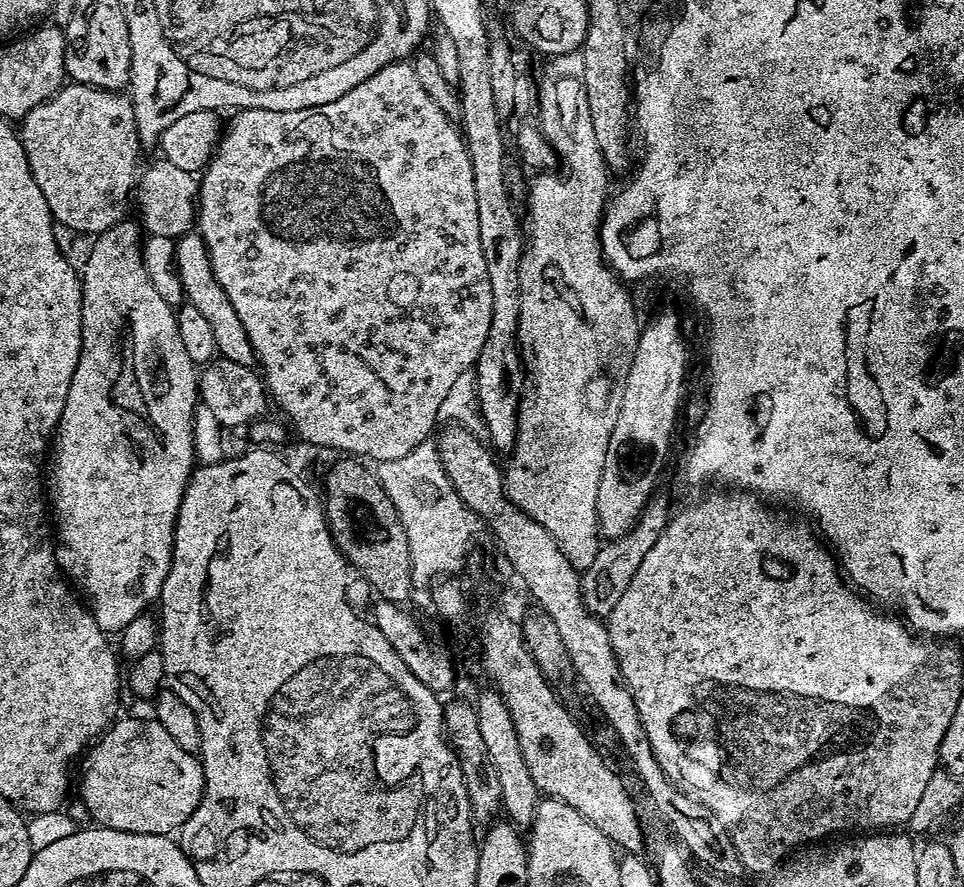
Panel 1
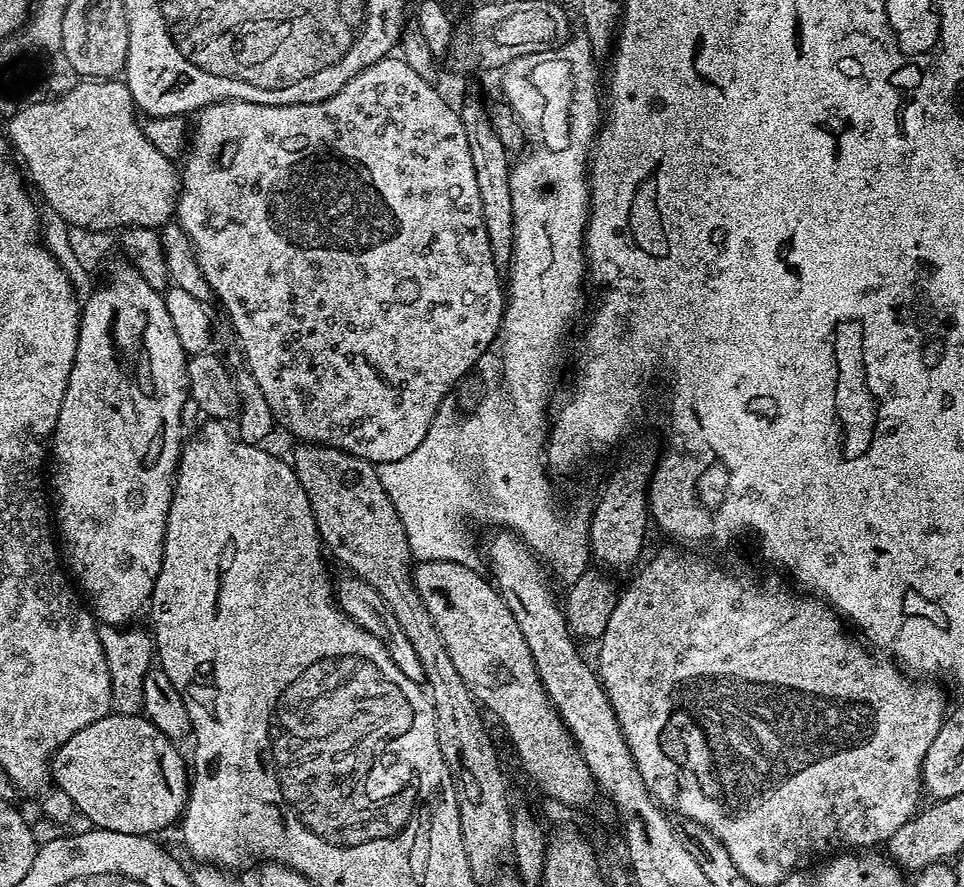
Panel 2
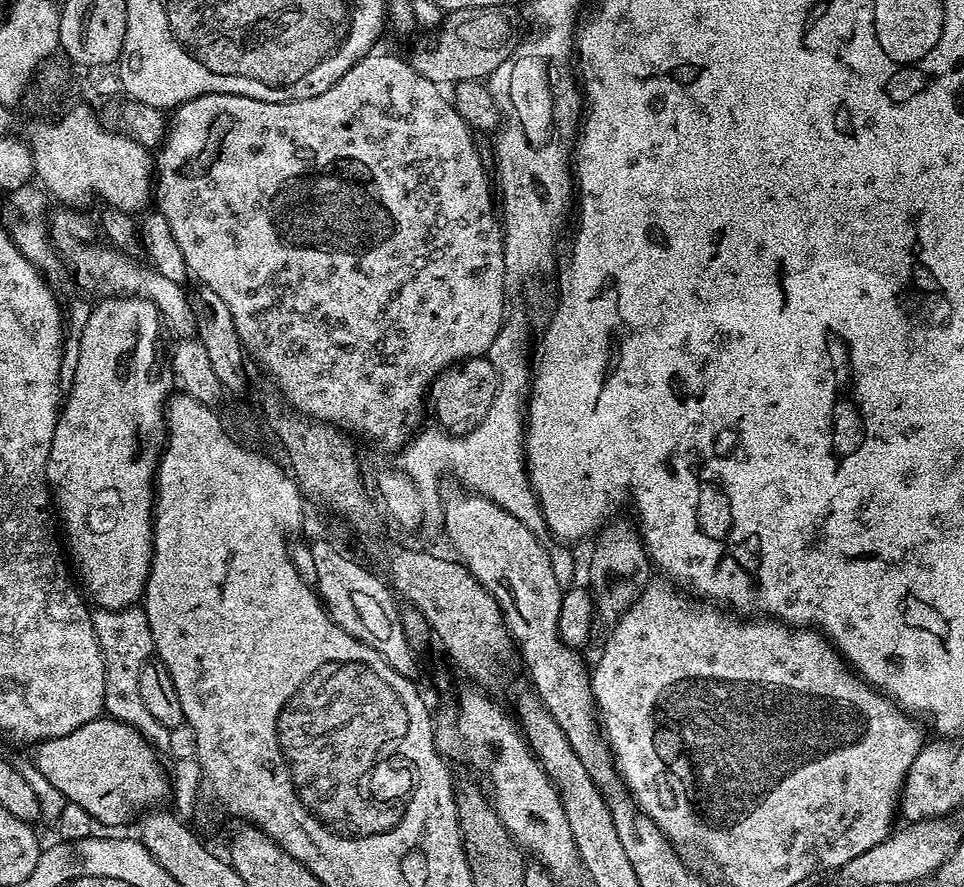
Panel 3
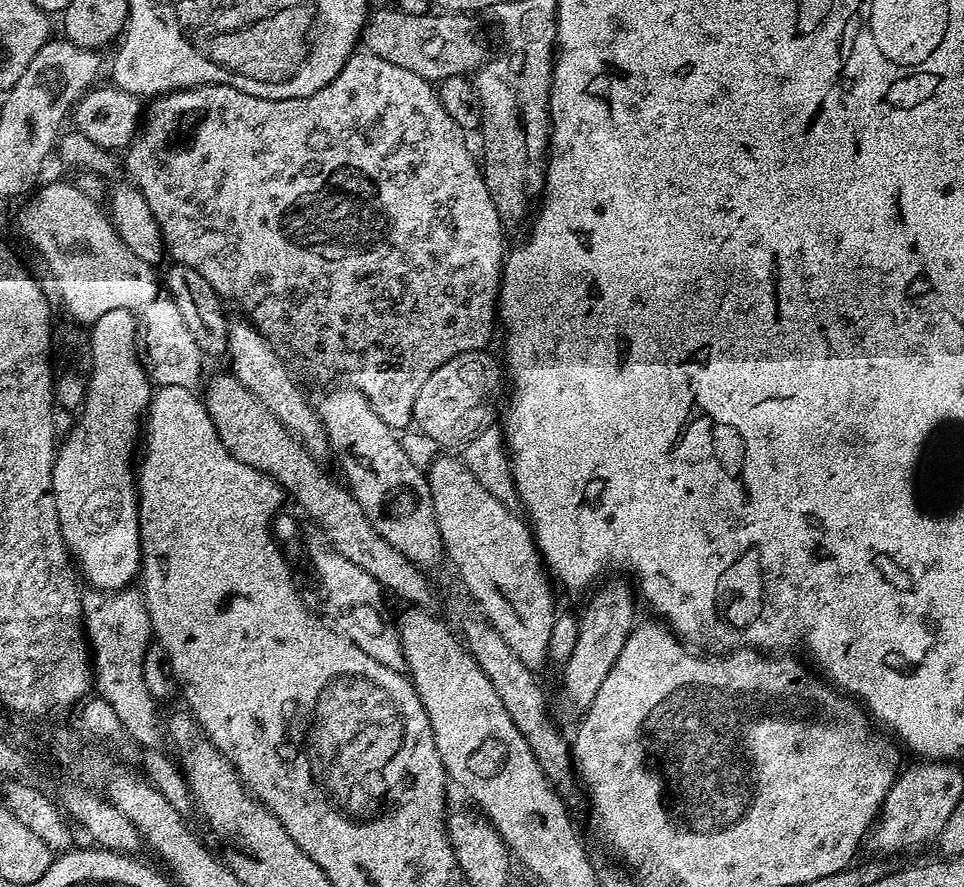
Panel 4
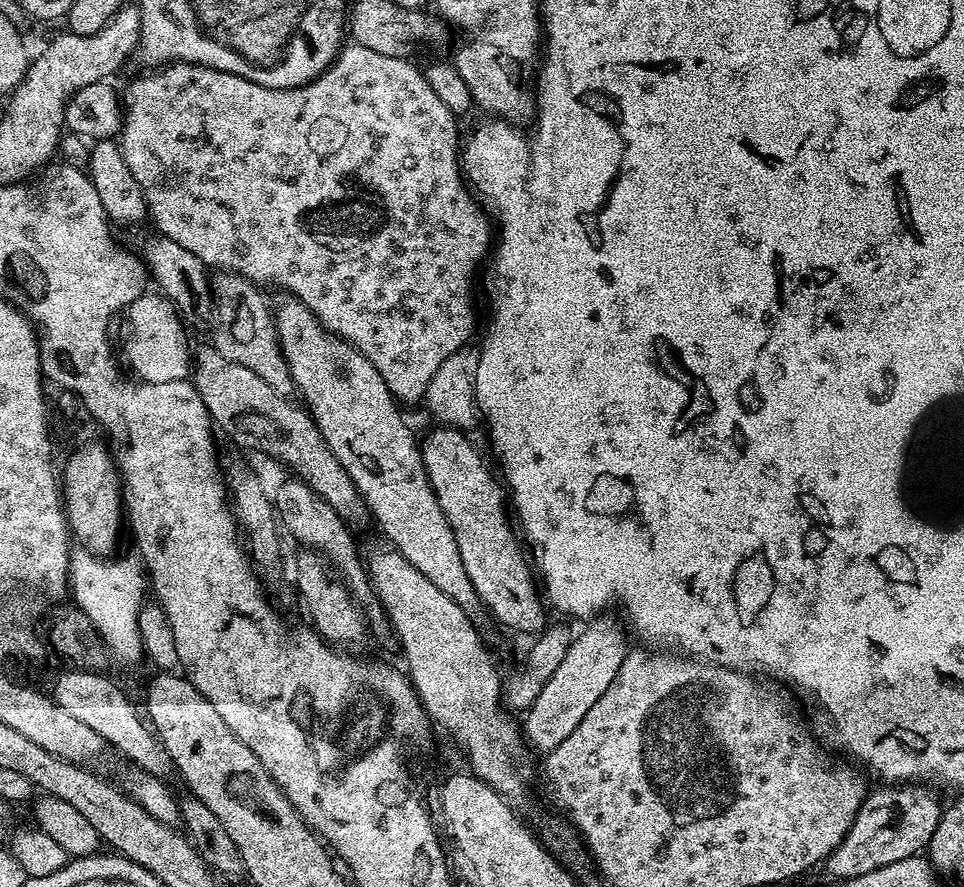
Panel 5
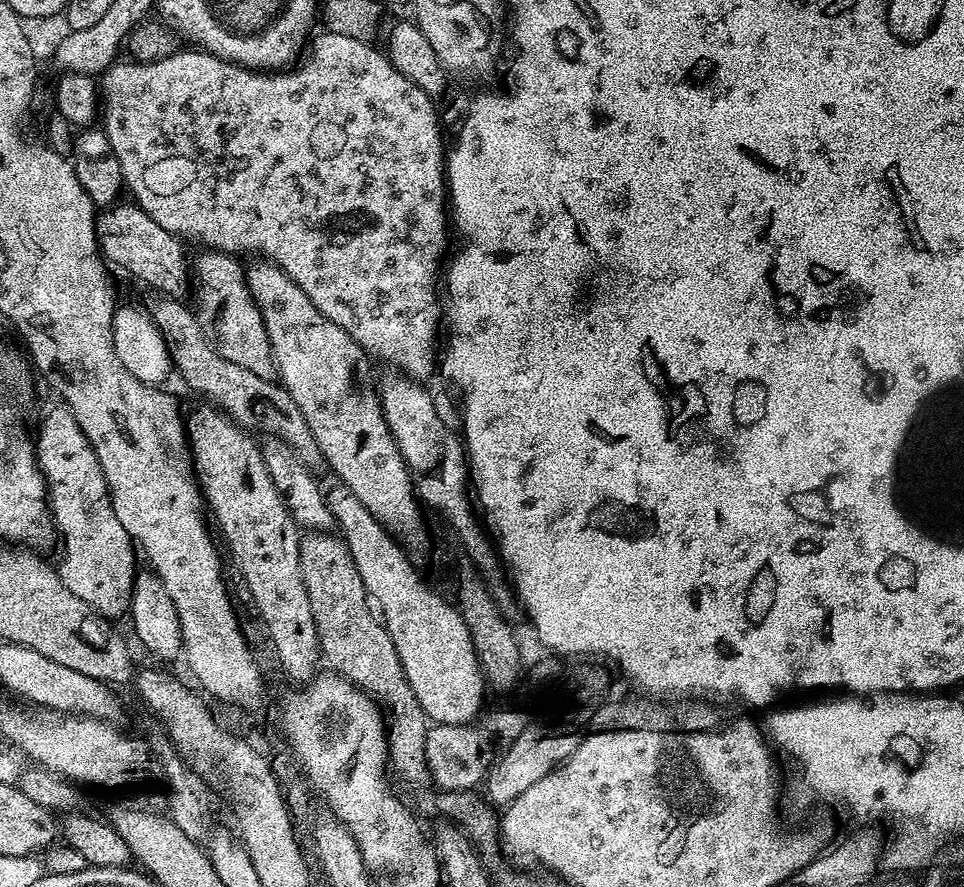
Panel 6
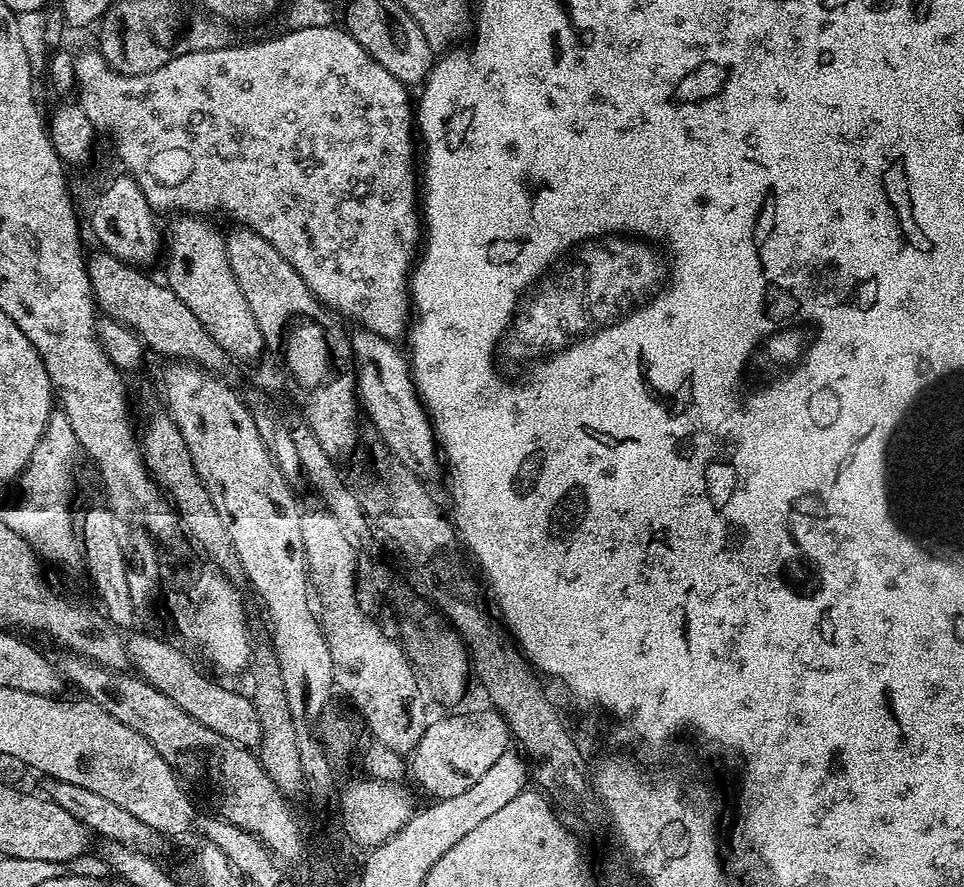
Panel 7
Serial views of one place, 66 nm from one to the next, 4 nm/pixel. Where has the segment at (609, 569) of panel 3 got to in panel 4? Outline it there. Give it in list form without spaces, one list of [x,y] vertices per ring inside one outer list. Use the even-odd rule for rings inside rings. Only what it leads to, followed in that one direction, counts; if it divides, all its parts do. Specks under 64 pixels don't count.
[[[616,574],[605,579],[595,589],[597,592],[589,598],[584,613],[579,613],[578,642],[574,642],[574,654],[570,654],[570,658],[562,666],[564,696],[572,708],[587,710],[591,706],[598,694],[598,689],[602,687],[606,674],[610,674],[610,666],[614,666],[614,662],[618,660],[618,654],[622,654],[622,646],[626,646],[626,638],[632,633],[637,623],[638,596],[633,585],[631,583],[628,585],[623,578],[625,579],[623,575]]]

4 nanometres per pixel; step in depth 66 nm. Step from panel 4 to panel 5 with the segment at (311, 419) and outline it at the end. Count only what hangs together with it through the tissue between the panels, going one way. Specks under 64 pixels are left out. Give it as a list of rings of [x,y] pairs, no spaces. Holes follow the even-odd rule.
[[[221,272],[213,275],[210,280],[212,306],[210,309],[210,321],[212,320],[211,347],[222,354],[224,360],[252,370],[262,382],[266,382],[275,390],[283,390],[289,387],[290,377],[288,364],[284,361],[284,351],[280,348],[280,339],[276,337],[276,326],[273,313],[260,301],[260,296],[255,287],[243,276],[236,276],[233,272]]]

